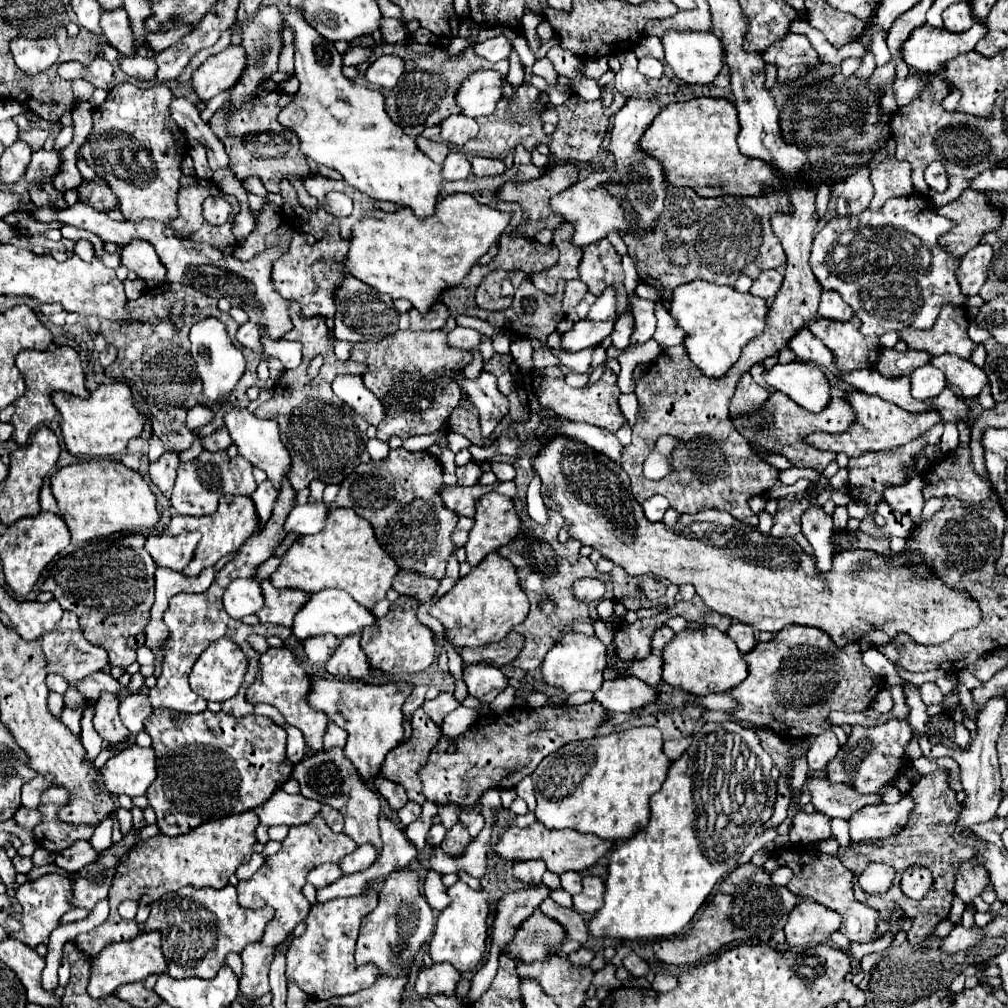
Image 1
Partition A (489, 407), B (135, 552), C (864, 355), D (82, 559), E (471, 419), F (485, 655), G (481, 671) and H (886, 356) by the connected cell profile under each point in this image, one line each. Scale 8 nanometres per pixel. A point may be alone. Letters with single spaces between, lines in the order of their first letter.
A
B D
C
E
F
G
H

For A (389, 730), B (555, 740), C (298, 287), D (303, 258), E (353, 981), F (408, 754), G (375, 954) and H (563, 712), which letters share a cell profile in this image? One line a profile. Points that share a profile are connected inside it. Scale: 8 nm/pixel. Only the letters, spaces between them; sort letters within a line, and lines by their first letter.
A
B H
C D
E
F
G

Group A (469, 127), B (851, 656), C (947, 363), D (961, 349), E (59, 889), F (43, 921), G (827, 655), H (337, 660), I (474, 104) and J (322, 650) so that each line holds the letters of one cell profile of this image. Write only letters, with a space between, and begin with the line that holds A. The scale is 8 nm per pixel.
A
B G
C
D
E F
H
I
J

